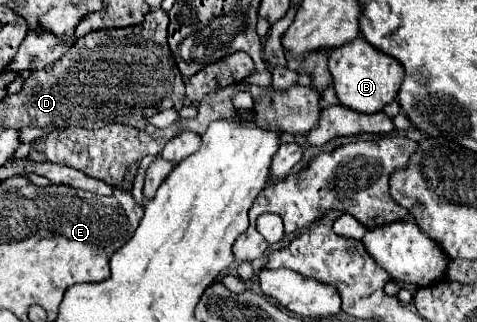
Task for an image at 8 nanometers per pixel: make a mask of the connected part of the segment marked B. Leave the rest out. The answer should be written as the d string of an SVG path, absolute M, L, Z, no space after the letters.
M361 36L353 44L333 48L329 52L329 72L333 76L333 88L339 104L361 114L375 114L397 98L397 86L401 86L401 66L391 56L377 52Z

